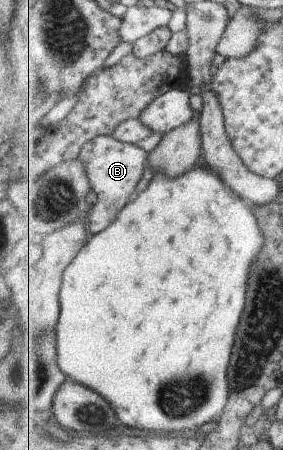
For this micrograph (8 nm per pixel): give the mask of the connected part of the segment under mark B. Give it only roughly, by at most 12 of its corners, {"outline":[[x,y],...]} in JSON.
{"outline":[[113,135],[86,141],[95,235],[136,196],[149,152]]}

